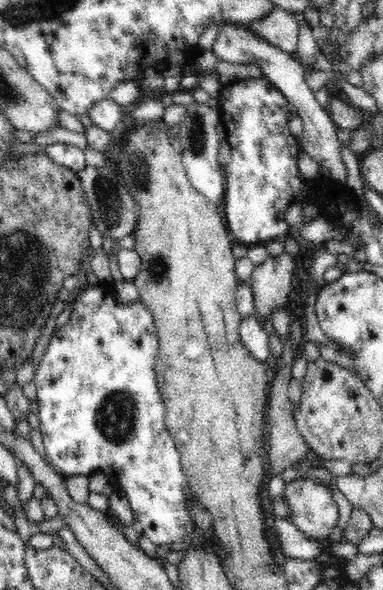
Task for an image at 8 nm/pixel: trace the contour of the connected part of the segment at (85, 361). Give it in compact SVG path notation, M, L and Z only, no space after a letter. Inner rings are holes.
M99 283L88 287L83 292L80 300L75 302L68 322L54 330L47 348L46 354L44 354L42 361L34 372L33 382L36 386L36 400L40 409L40 412L38 412L38 416L40 416L39 430L41 431L43 445L49 462L64 478L74 476L74 474L88 476L97 471L102 471L110 478L116 478L118 490L124 492L126 498L129 500L133 518L141 524L142 533L150 538L157 547L166 547L168 551L177 549L177 545L183 535L183 528L181 528L180 524L187 519L187 512L185 512L183 502L181 502L187 480L181 469L178 449L165 423L164 404L161 404L160 393L157 392L156 371L153 366L157 362L159 342L152 314L150 314L148 308L145 308L144 304L141 304L140 299L134 302L127 302L124 305L124 303L116 300L116 295L114 295L108 284Z

